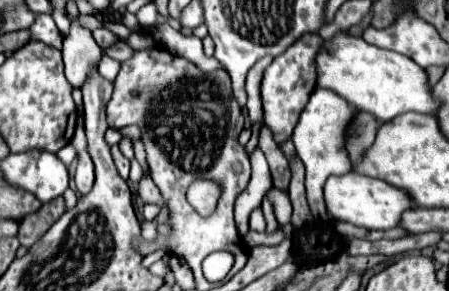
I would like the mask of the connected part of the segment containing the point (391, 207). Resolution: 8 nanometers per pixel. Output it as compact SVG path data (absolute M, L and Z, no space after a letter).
M347 172L343 176L331 176L327 178L325 186L323 186L323 196L325 196L325 206L327 212L333 216L333 220L343 220L367 230L389 230L395 228L401 220L401 214L409 208L413 208L411 198L383 182L383 180L375 180L363 174L355 174L355 172Z

